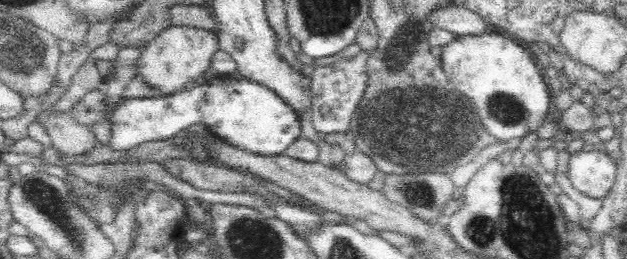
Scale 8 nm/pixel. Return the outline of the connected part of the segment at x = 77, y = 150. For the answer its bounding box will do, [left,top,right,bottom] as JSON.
[36,112,97,158]

